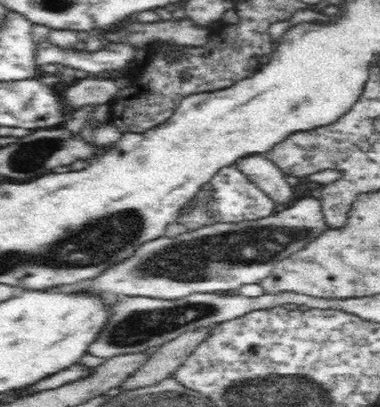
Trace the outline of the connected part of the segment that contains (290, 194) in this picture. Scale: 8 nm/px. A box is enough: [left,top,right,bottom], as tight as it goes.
[235,155,300,209]

